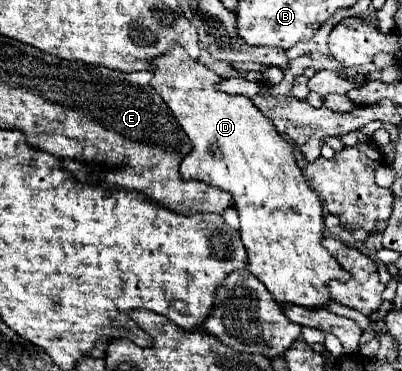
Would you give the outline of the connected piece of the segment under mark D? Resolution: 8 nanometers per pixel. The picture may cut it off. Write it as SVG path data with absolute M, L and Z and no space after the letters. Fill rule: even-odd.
M183 48L167 52L167 56L159 56L159 60L155 60L151 86L171 108L173 116L177 118L177 122L181 124L181 128L193 144L191 152L181 162L181 178L201 180L205 184L223 188L233 196L235 210L241 218L239 234L247 250L247 270L265 284L275 302L291 302L305 308L319 308L323 304L329 304L331 296L325 288L327 282L333 278L349 280L349 274L321 244L321 232L325 232L325 224L319 196L309 188L305 176L295 164L291 144L275 130L273 122L257 110L251 98L221 92L213 86L217 82L219 76L213 70L199 64L197 60L193 60L191 56L187 56Z

